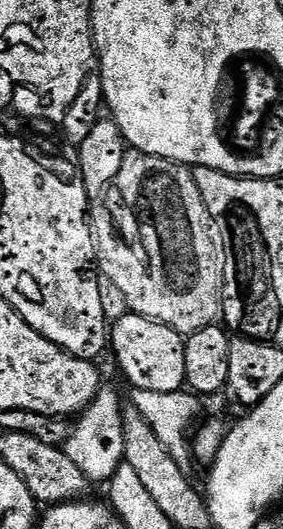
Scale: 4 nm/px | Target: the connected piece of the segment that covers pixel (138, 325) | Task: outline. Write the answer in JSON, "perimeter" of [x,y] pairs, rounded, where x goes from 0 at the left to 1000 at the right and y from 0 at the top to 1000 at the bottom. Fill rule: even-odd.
{"perimeter":[[[435,590],[417,609],[382,622],[382,645],[396,667],[417,673],[445,713],[477,728],[473,735],[509,741],[622,741],[657,728],[654,652],[647,631],[562,607],[523,603],[491,592]]]}

